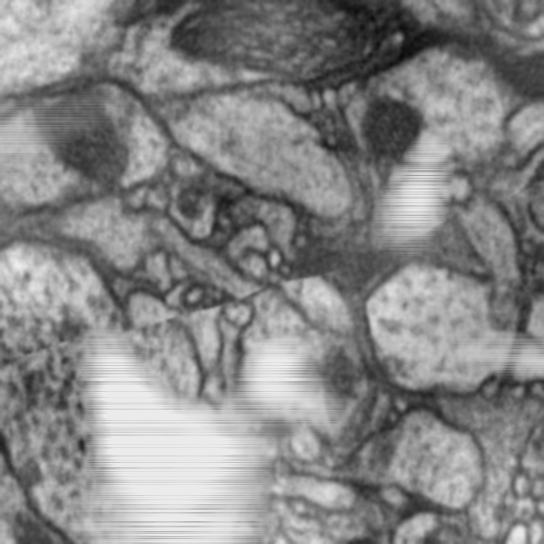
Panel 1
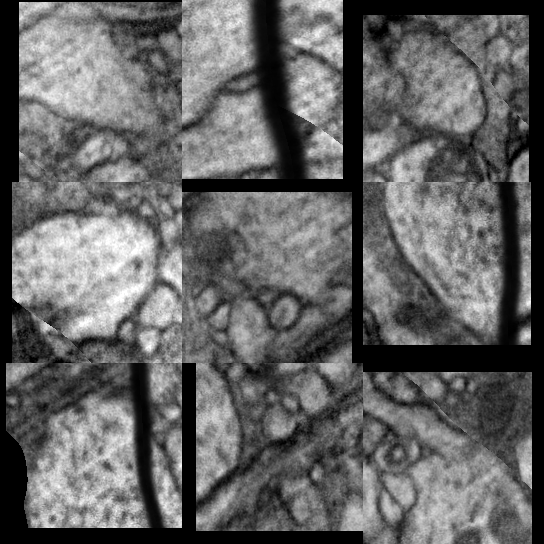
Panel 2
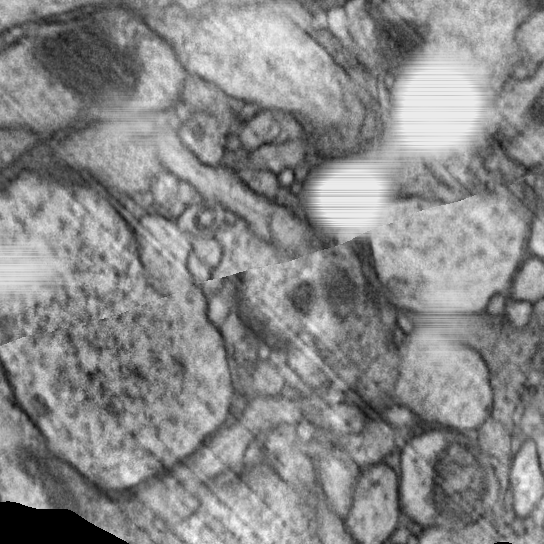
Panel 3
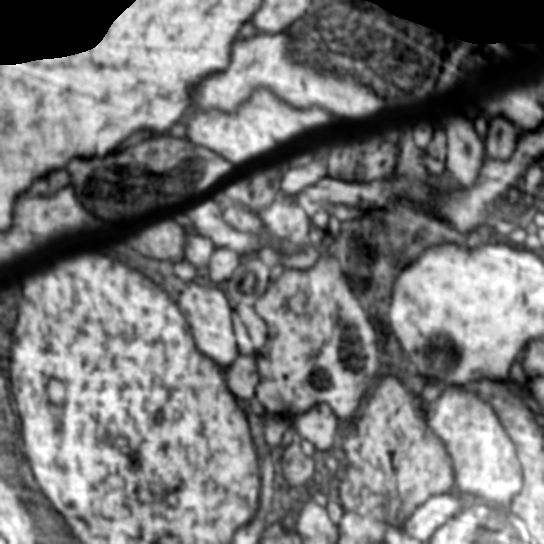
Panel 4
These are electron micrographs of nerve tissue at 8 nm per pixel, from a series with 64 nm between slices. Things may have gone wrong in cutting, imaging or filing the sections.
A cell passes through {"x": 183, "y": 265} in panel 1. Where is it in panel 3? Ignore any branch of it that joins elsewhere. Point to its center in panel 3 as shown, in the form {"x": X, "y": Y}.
{"x": 185, "y": 194}

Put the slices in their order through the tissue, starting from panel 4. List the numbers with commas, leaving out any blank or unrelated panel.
4, 2, 3, 1

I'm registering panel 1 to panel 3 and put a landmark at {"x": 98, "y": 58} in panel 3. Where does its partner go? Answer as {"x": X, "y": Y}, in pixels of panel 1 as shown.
{"x": 91, "y": 131}

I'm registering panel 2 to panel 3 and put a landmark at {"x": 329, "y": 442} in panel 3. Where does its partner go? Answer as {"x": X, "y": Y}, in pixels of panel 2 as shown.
{"x": 344, "y": 485}

